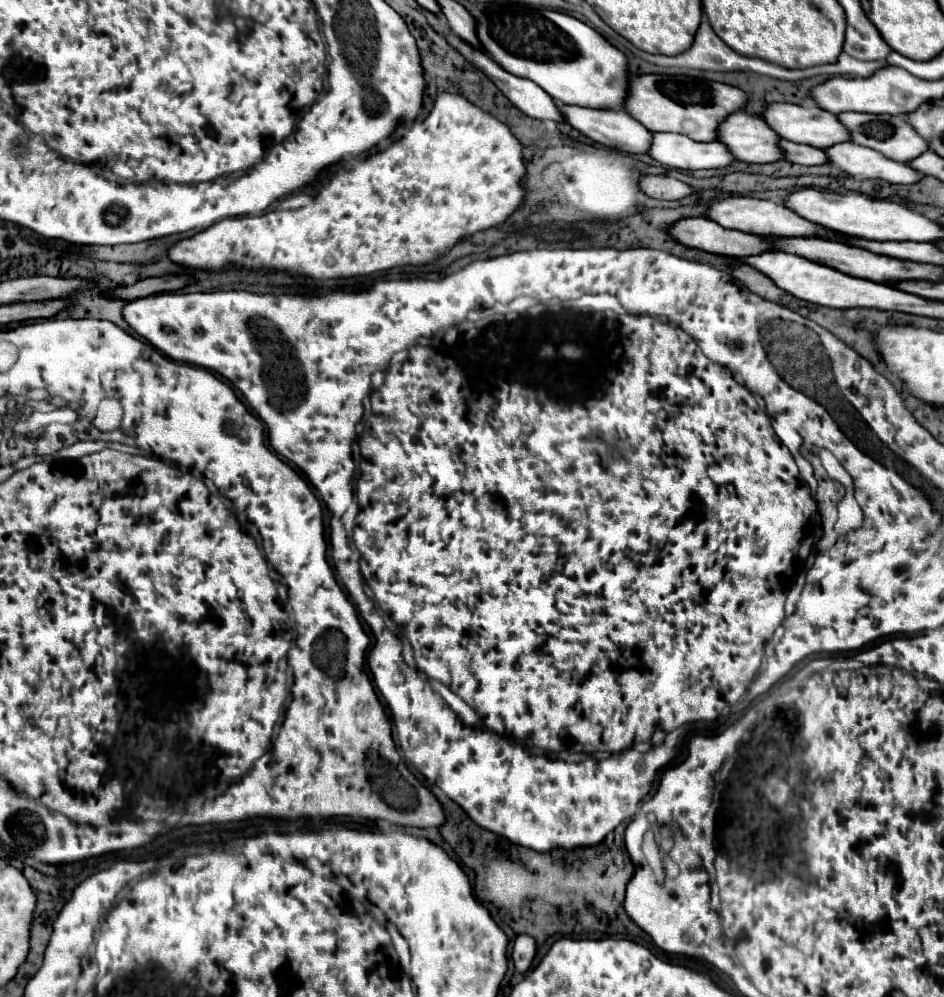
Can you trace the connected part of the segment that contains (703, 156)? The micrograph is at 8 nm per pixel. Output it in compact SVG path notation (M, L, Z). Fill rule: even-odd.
M654 134L650 156L660 164L680 170L726 168L736 156L720 142L694 142L682 134ZM696 166L696 168L690 168Z

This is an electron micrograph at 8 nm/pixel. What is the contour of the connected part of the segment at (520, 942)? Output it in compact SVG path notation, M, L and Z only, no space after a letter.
M518 936L512 948L512 962L516 966L516 972L526 972L532 966L536 954L536 942L532 936Z

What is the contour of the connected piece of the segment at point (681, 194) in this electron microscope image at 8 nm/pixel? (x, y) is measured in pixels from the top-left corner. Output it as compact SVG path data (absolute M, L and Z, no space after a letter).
M642 176L640 188L648 196L658 198L658 200L682 200L696 192L690 184L674 180L670 176Z

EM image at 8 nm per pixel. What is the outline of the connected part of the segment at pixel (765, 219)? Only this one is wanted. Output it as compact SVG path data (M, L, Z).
M728 196L720 202L714 202L708 210L708 218L716 220L724 228L748 232L748 234L760 234L760 236L780 236L780 238L828 238L830 234L838 234L830 228L822 228L820 224L810 224L810 220L798 216L796 212L790 212L790 208L770 202L770 200L758 200L750 196Z

